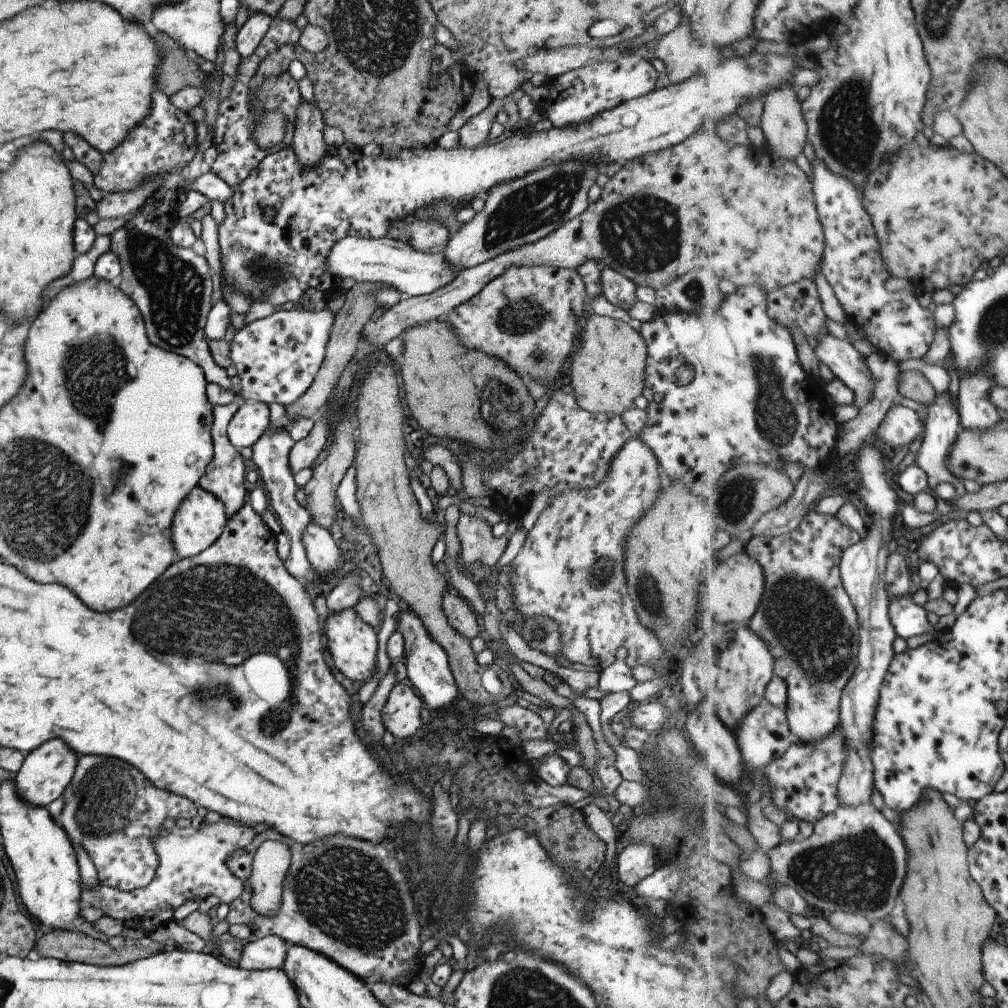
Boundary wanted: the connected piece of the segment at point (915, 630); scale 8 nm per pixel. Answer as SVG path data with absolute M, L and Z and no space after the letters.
M893 598L890 601L891 624L899 637L923 636L933 632L933 625L927 618L927 610L913 602L913 598Z

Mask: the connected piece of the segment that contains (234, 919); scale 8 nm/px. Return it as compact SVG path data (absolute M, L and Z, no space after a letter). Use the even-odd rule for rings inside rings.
M269 828L255 834L248 846L231 853L225 865L230 874L241 883L237 898L228 905L229 912L225 918L228 925L247 926L252 931L254 939L274 935L287 944L303 945L333 960L367 984L388 981L410 988L415 982L421 967L422 956L417 955L421 941L405 876L401 874L401 868L393 856L391 842L369 846L361 840L331 836L329 840L319 840L301 846L291 840L285 840L285 836L277 836L277 832ZM265 840L289 842L289 852L291 852L291 864L282 883L279 907L273 915L268 916L255 913L250 908L250 889L244 884L244 880L249 878L252 870L254 853Z

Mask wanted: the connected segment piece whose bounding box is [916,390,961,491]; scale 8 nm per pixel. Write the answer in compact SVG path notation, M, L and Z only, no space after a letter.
M948 390L944 394L937 396L936 400L928 407L928 414L926 418L926 431L924 439L920 446L917 456L916 464L919 465L928 474L928 483L932 491L941 484L941 482L955 482L955 474L947 468L947 456L953 450L957 436L961 430L961 416L957 412L957 405L959 405L959 398L955 396L951 399Z

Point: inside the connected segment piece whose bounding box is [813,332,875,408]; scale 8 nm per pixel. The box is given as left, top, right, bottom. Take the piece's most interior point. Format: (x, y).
(843, 359)

